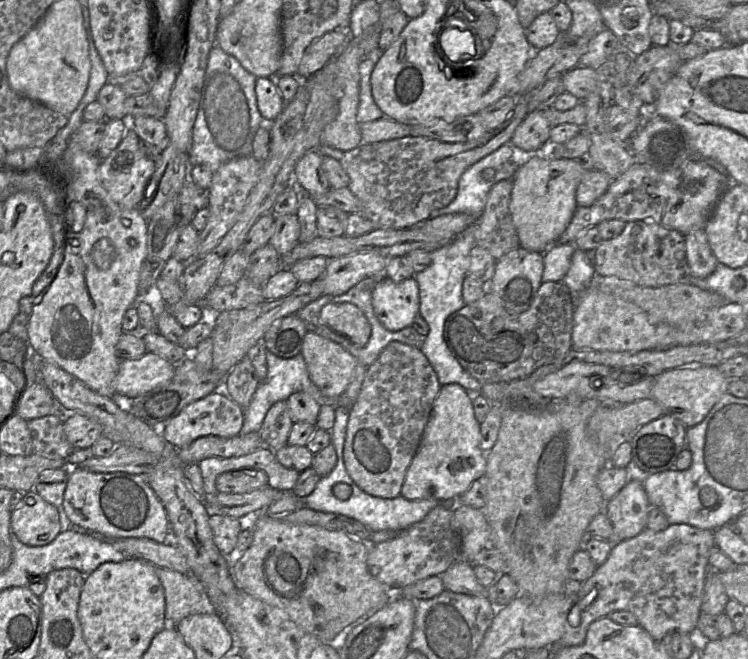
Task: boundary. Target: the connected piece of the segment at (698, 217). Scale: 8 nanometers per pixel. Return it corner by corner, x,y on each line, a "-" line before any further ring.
687,160
679,167
660,170
649,164
636,163
619,178
612,181
606,193
589,207
577,207
558,244
574,243
589,227
605,220
654,222
687,235
703,229
718,201
732,181
707,165
703,160

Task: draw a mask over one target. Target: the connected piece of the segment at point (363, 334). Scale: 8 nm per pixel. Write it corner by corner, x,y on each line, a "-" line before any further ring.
331,303
320,312
321,323
344,334
358,346
365,346
371,335
371,325
365,314
352,303

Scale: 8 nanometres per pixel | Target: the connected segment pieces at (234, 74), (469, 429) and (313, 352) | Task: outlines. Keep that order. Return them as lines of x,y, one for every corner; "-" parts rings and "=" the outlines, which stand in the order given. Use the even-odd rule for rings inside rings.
214,45
209,52
198,113
192,129
189,163
207,165
214,172
220,165
252,154
257,130
267,122
257,106
257,77
248,72
232,55
=
457,383
441,386
400,495
409,500
457,499
473,481
483,480
486,454
480,448
480,423
474,414
473,395
=
314,332
305,334
301,353
312,382
328,400
339,400
352,380
357,359
340,344

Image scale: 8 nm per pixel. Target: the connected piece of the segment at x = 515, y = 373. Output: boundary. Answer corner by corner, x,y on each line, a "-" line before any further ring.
543,282
529,309
519,315
509,314
487,289
479,300
447,318
444,339
461,366
482,384
511,382
565,358
572,349
573,312
571,293
563,282

